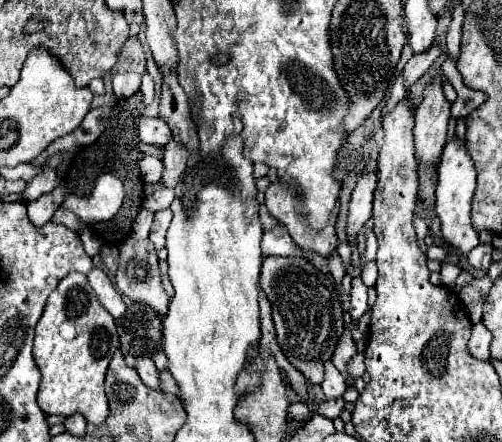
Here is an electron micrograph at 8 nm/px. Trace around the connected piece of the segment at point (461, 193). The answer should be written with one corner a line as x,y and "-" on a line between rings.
457,139
449,141
443,149
441,161
439,161
439,183
435,191
435,213
441,219
441,235
447,247
459,251
459,253
469,253
473,247
479,245
479,237
475,229
471,227
471,199
475,193
475,167
473,161
469,159
469,153
463,143

